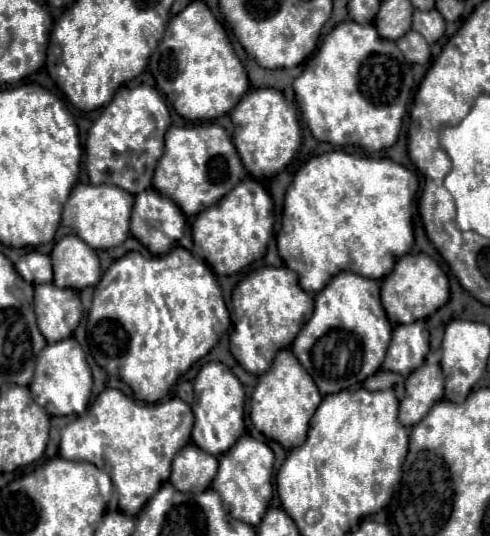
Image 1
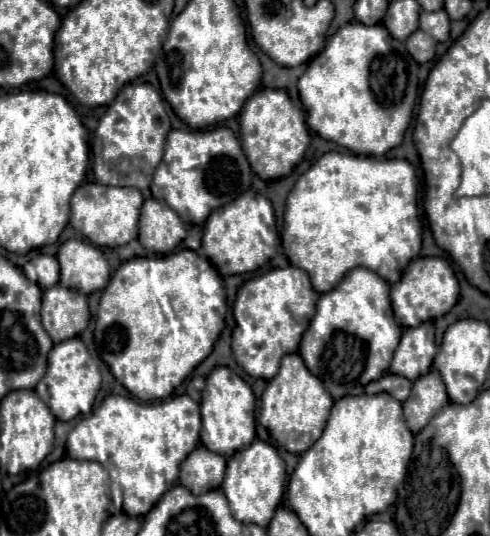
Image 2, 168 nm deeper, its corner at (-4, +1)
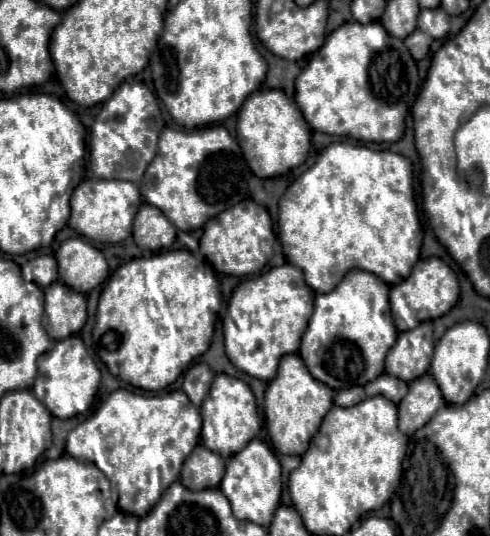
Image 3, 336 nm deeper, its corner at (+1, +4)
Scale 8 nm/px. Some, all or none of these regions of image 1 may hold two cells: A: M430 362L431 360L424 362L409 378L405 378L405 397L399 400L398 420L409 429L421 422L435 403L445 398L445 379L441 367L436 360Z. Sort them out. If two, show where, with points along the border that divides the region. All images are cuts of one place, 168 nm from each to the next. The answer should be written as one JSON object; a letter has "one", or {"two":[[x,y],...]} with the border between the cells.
{"A":"one"}

